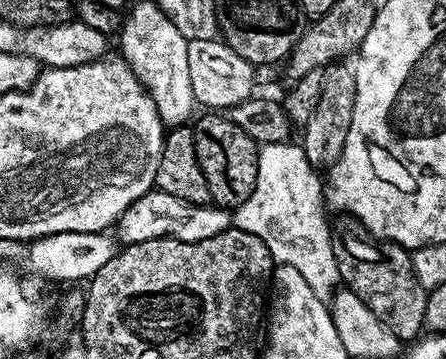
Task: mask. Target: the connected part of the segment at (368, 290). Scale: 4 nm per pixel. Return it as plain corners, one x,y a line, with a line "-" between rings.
339,213
337,217
330,222
330,239
341,285
356,292
356,296
360,296
360,300
364,300
364,304
380,316
382,323
399,340
417,339
426,324
424,308
428,291
422,287
420,280
416,280
416,272
412,272
411,251
395,242
374,237
359,228
358,219
348,214

